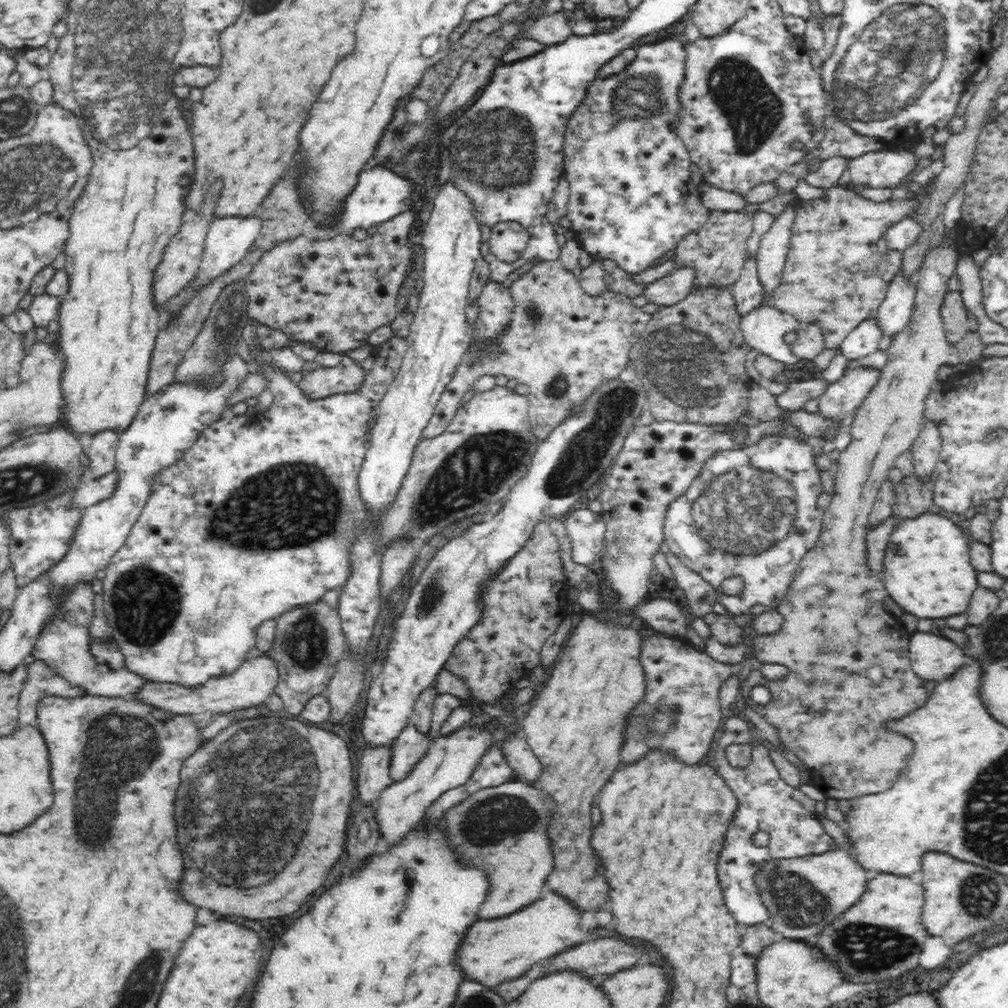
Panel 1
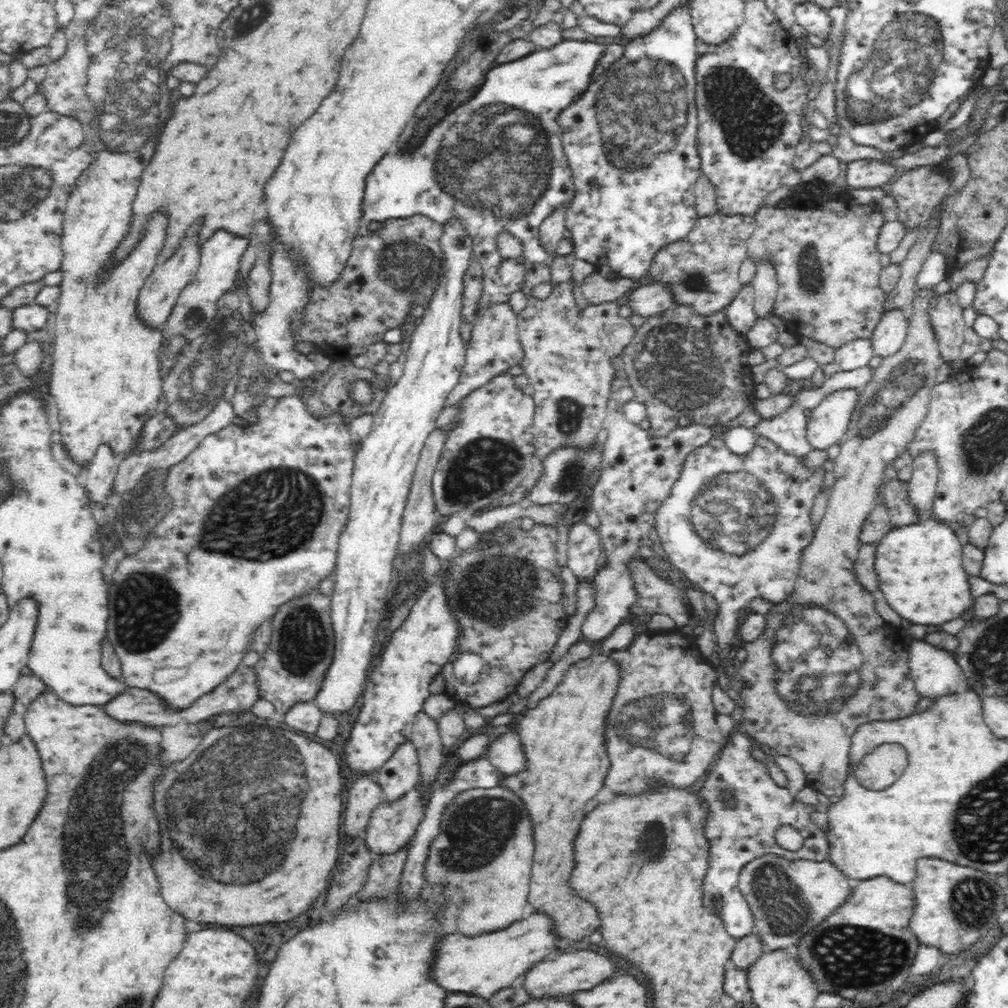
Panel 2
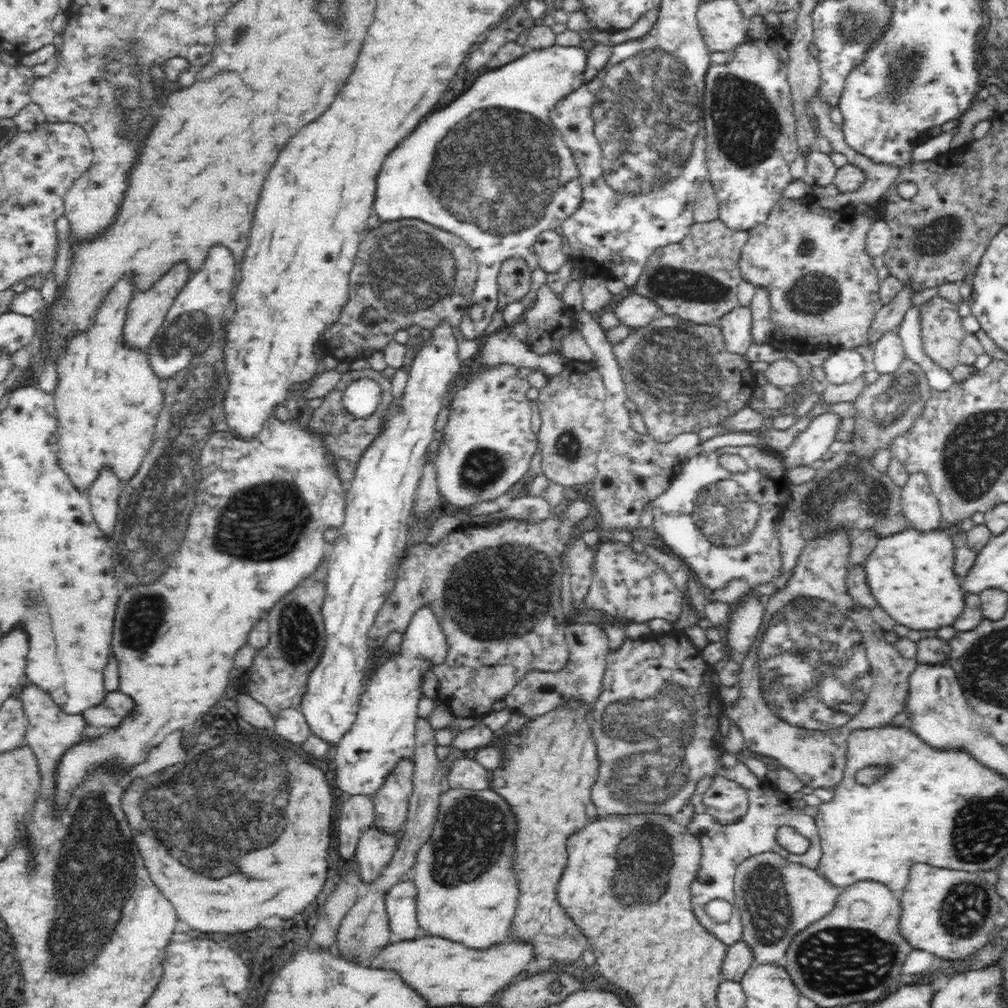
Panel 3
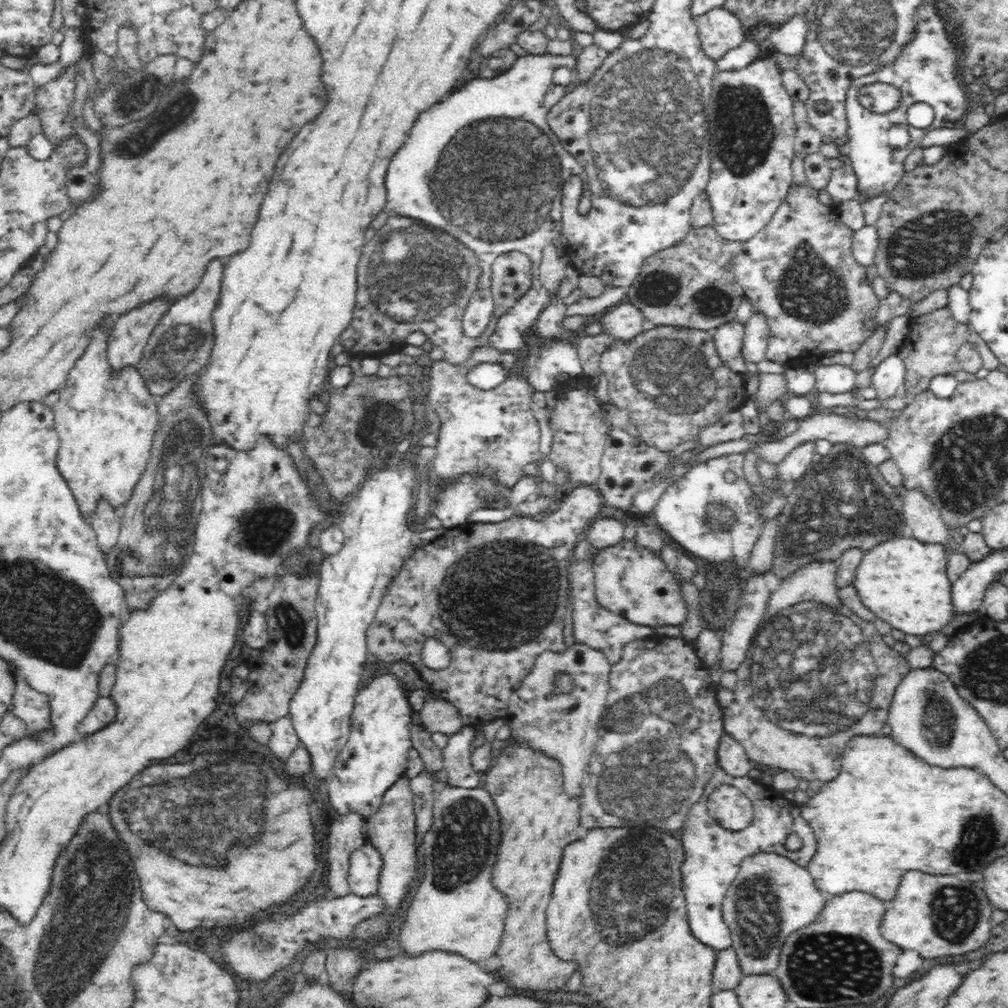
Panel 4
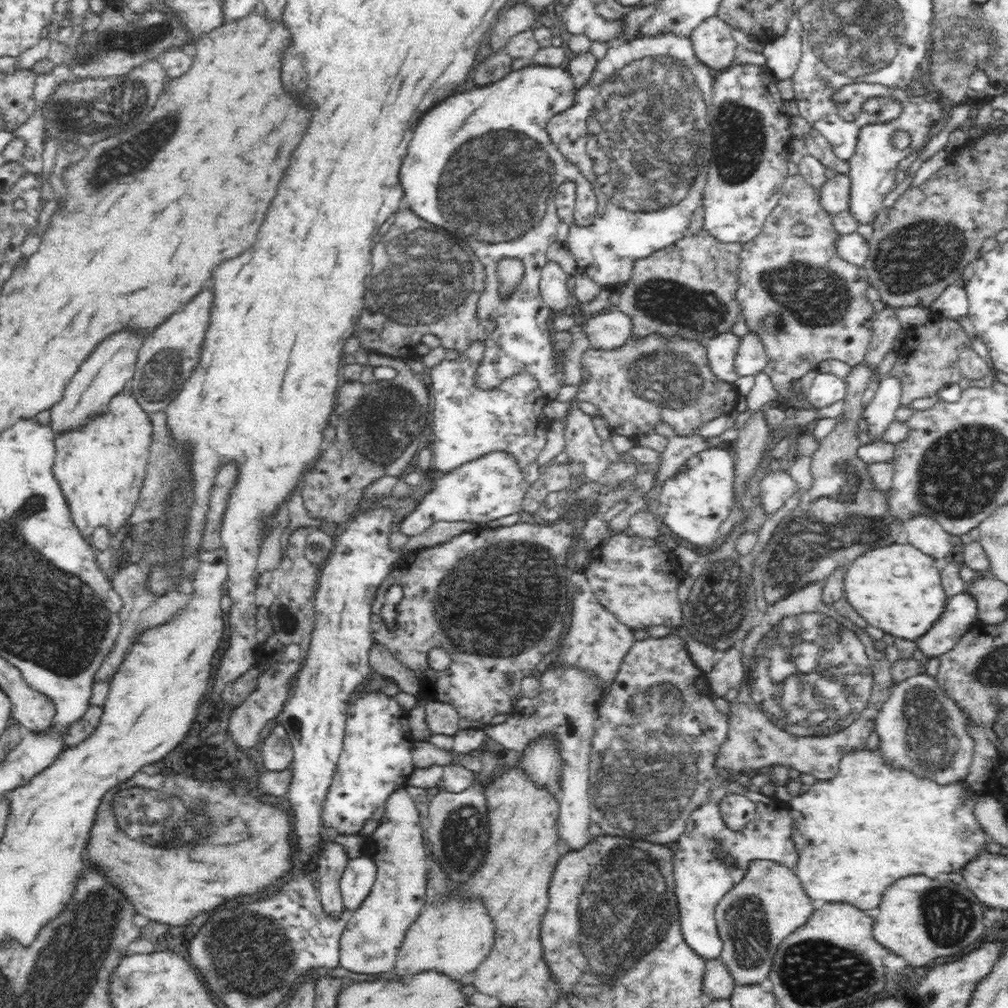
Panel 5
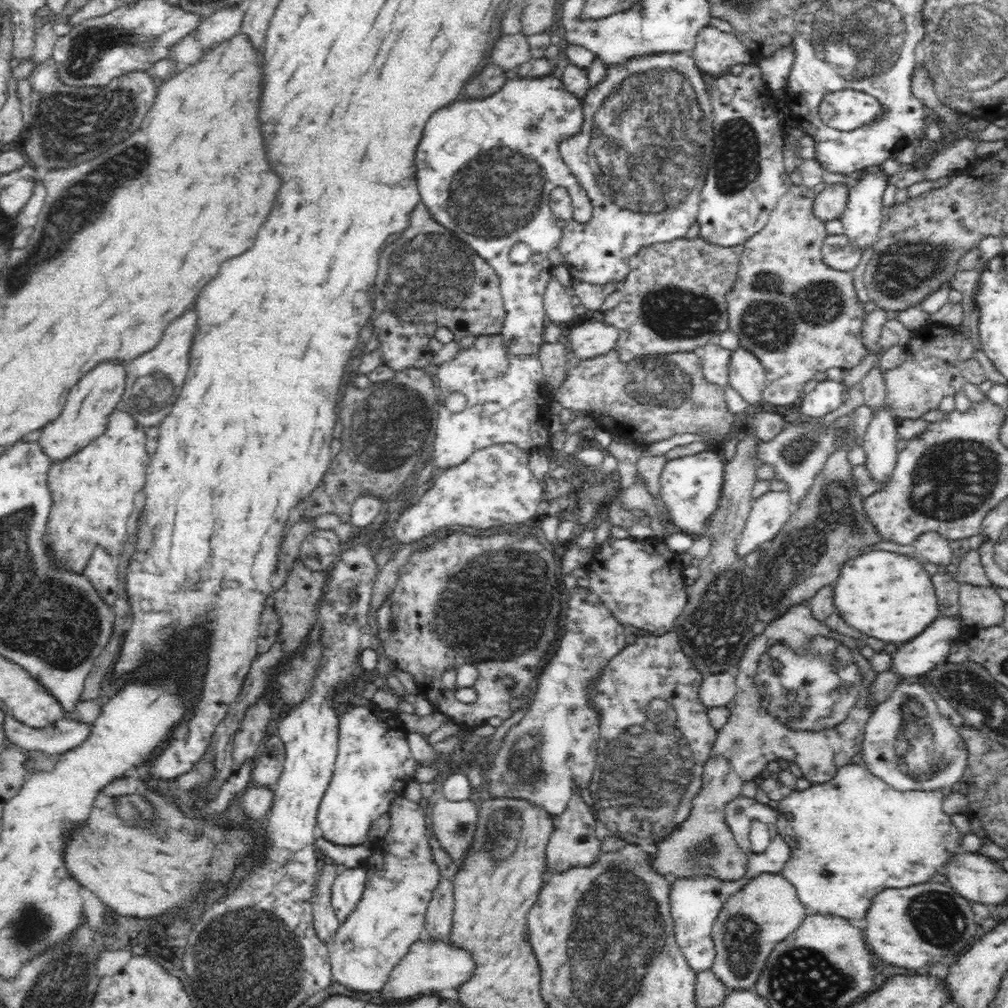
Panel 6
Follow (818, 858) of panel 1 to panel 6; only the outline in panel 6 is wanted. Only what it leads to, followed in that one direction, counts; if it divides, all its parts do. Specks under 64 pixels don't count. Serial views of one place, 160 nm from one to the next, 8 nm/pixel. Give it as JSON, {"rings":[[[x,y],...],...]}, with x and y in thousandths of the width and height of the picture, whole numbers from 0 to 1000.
{"rings":[[[753,865],[742,877],[725,887],[712,904],[706,925],[710,939],[706,963],[723,982],[746,982],[772,935],[786,928],[804,906],[792,890],[788,877],[775,865]]]}

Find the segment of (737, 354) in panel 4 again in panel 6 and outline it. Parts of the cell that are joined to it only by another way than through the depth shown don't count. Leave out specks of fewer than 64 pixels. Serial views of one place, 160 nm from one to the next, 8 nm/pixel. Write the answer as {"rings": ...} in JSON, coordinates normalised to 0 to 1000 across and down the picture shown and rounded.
{"rings":[[[712,338],[702,340],[693,346],[693,355],[701,378],[711,384],[719,384],[723,381],[723,364],[726,351],[726,347],[715,343]]]}

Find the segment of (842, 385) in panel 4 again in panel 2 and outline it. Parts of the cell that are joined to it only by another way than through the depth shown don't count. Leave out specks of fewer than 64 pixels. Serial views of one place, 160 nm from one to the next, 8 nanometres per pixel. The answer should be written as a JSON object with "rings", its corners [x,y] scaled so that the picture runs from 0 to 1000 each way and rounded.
{"rings":[[[853,334],[832,343],[828,347],[826,359],[833,363],[835,368],[841,368],[859,363],[867,353],[865,336]]]}

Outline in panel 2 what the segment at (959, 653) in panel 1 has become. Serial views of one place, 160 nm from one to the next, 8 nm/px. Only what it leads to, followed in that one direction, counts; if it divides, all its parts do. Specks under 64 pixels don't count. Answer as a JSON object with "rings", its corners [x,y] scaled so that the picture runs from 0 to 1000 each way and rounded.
{"rings":[[[897,625],[897,634],[902,636],[900,641],[902,652],[902,672],[908,677],[909,686],[914,690],[923,692],[924,695],[929,694],[931,690],[940,690],[940,688],[948,688],[960,682],[958,670],[954,666],[954,662],[950,660],[946,647],[933,643],[919,634],[903,633],[902,625]]]}

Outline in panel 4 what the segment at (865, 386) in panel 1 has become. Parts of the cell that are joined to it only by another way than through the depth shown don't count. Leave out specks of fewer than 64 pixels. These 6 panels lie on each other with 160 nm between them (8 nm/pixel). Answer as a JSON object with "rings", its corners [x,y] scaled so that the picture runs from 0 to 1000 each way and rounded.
{"rings":[[[801,437],[789,442],[777,455],[771,460],[768,476],[772,478],[792,477],[799,468],[806,462],[806,452],[810,450],[809,437]]]}

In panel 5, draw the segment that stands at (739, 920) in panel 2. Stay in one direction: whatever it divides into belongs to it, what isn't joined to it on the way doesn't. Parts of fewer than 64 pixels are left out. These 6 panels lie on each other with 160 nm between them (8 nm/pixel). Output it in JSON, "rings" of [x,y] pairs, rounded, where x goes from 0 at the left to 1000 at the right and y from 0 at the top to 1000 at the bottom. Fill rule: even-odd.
{"rings":[[[714,775],[704,783],[700,794],[685,807],[685,813],[671,834],[668,864],[671,891],[673,892],[675,920],[677,929],[700,952],[712,950],[717,942],[717,935],[712,925],[709,905],[716,890],[728,881],[740,867],[742,856],[748,852],[769,853],[789,862],[792,855],[792,842],[789,840],[788,811],[783,798],[769,790],[758,790],[746,784],[745,779]],[[722,787],[732,787],[742,791],[750,798],[750,808],[741,821],[733,825],[724,825],[714,812],[712,795]]]}

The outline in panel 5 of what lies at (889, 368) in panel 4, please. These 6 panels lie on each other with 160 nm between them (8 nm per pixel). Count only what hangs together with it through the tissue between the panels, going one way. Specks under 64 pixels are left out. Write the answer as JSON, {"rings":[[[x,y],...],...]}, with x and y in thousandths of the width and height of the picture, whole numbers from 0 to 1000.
{"rings":[[[883,370],[867,381],[868,391],[855,413],[861,419],[861,428],[872,432],[885,418],[887,410],[894,403],[895,376]]]}

